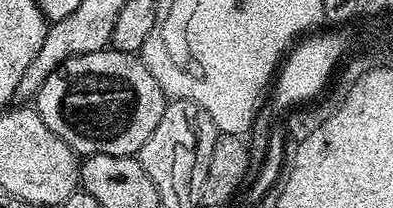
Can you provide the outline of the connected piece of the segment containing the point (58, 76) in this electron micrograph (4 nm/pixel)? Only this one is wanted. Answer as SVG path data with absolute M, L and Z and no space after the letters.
M107 47L96 51L92 55L80 55L68 59L40 87L36 98L36 108L40 119L48 123L48 131L60 135L64 143L74 150L75 154L83 158L91 157L97 153L132 157L137 155L148 143L148 135L156 131L156 123L160 123L160 115L164 115L168 98L163 93L160 83L148 71L141 56L133 53L122 53L119 49Z

